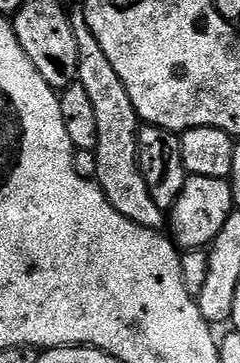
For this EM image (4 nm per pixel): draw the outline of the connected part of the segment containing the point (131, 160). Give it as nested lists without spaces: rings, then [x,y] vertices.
[[[83,21],[76,23],[76,36],[80,54],[78,82],[89,94],[98,120],[95,182],[100,184],[110,205],[114,205],[114,209],[118,209],[122,217],[143,227],[163,228],[163,223],[164,226],[166,223],[166,213],[154,203],[154,197],[150,195],[150,189],[140,168],[139,137],[142,120],[136,114],[134,101],[130,101],[130,93],[126,93],[126,85],[122,85],[122,77],[118,77],[114,65],[110,65],[106,53],[102,53],[102,45],[98,45],[98,37],[94,37],[87,23]]]

